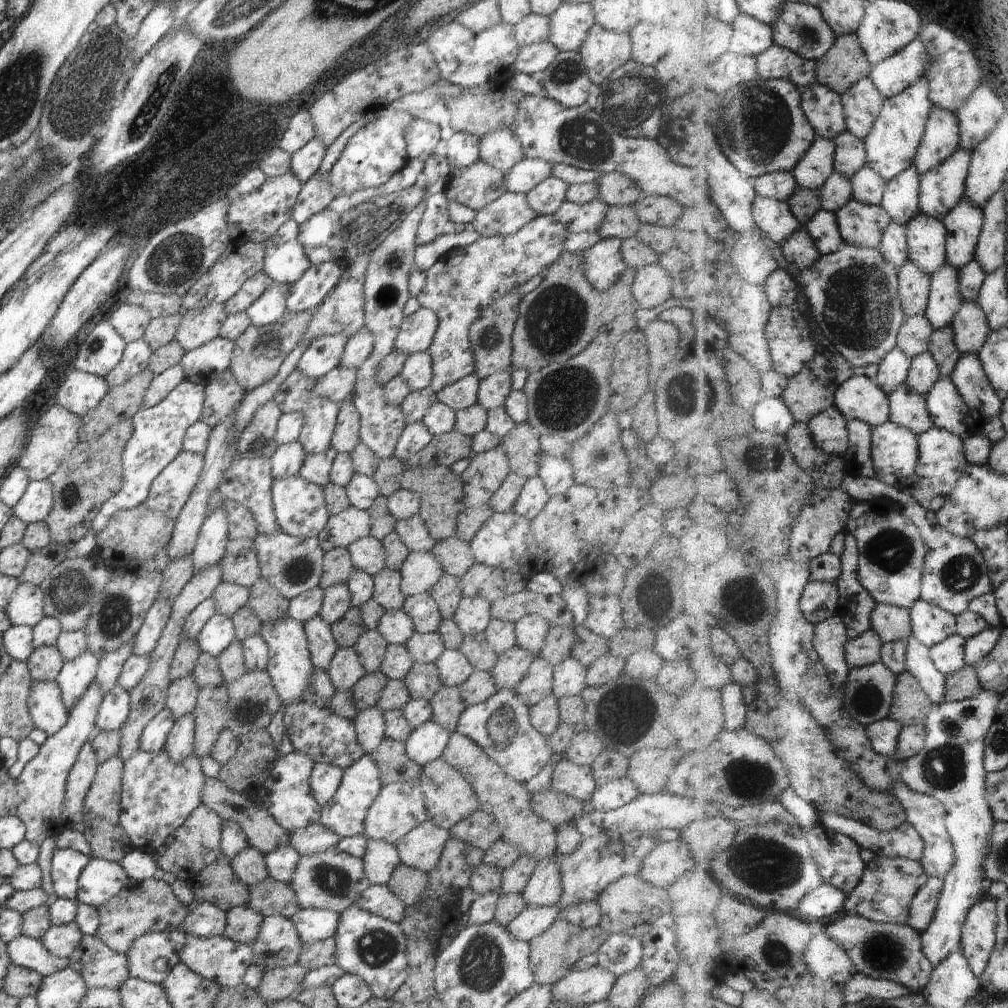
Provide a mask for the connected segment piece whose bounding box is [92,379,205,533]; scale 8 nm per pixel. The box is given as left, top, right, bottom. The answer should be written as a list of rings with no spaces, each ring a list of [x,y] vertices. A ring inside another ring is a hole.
[[[184,379],[168,393],[168,396],[153,407],[140,408],[131,418],[133,433],[122,453],[123,483],[120,490],[111,496],[92,521],[93,532],[100,533],[116,512],[142,505],[148,498],[152,481],[182,451],[185,430],[200,421],[205,401],[205,387]]]

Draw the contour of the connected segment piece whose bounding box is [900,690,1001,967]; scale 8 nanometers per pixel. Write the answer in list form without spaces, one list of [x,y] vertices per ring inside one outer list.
[[[982,691],[980,696],[964,702],[942,701],[934,703],[934,710],[927,722],[927,745],[920,754],[901,762],[902,780],[915,791],[941,800],[949,810],[947,823],[955,844],[958,862],[945,880],[945,890],[937,918],[923,933],[925,953],[935,967],[963,946],[963,934],[970,911],[982,898],[987,897],[989,884],[985,862],[992,848],[994,827],[997,820],[990,806],[989,783],[985,765],[987,736],[998,721],[1001,696],[992,691]]]

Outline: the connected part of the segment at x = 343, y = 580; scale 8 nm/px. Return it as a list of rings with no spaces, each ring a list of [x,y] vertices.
[[[333,548],[323,554],[319,586],[346,585],[355,566],[347,548]]]

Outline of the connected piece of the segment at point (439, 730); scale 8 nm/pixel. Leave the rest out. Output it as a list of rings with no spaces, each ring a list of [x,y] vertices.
[[[432,720],[426,721],[413,729],[405,740],[406,754],[423,767],[443,756],[450,735],[442,725]]]

